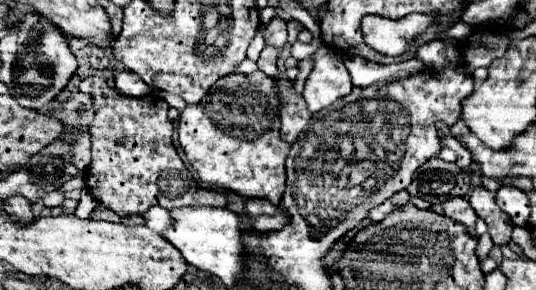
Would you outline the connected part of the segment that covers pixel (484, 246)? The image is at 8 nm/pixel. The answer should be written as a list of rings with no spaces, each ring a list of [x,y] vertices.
[[[481,234],[479,238],[477,238],[477,256],[479,256],[479,260],[485,260],[487,256],[489,256],[489,250],[493,248],[493,240],[491,240],[491,236],[489,234]]]

